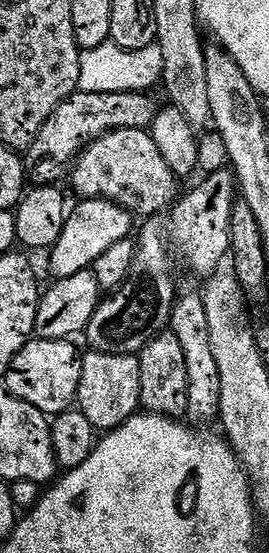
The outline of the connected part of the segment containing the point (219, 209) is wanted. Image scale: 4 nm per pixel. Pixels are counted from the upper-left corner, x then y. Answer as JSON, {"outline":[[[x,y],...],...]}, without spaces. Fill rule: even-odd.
{"outline":[[[230,168],[207,174],[202,180],[191,194],[183,193],[169,213],[143,225],[146,227],[142,230],[142,239],[139,237],[136,242],[138,251],[130,279],[125,286],[99,301],[92,320],[85,328],[84,339],[90,350],[137,356],[157,334],[169,327],[176,297],[176,281],[166,237],[178,245],[183,260],[201,276],[213,274],[227,261],[231,253],[232,212],[240,198],[239,185]]]}

